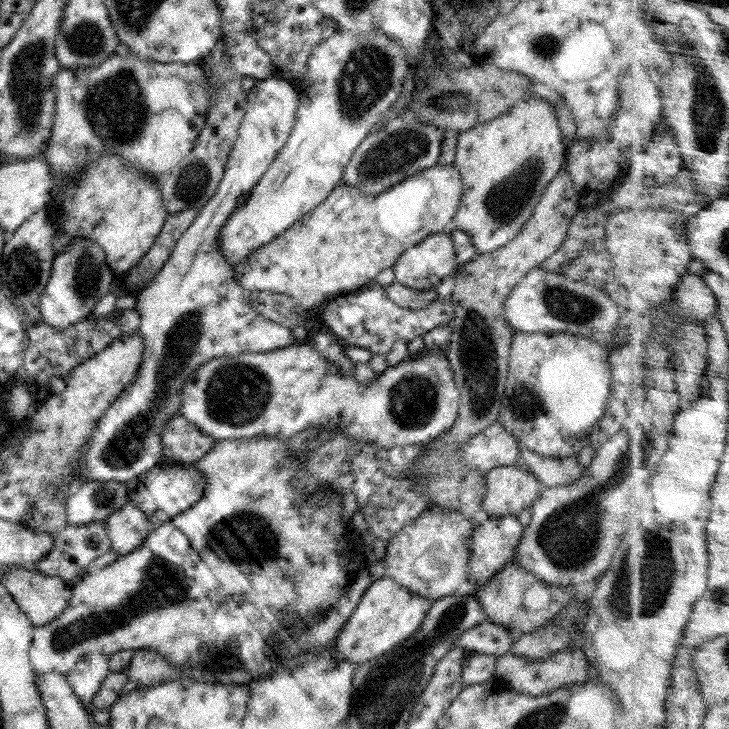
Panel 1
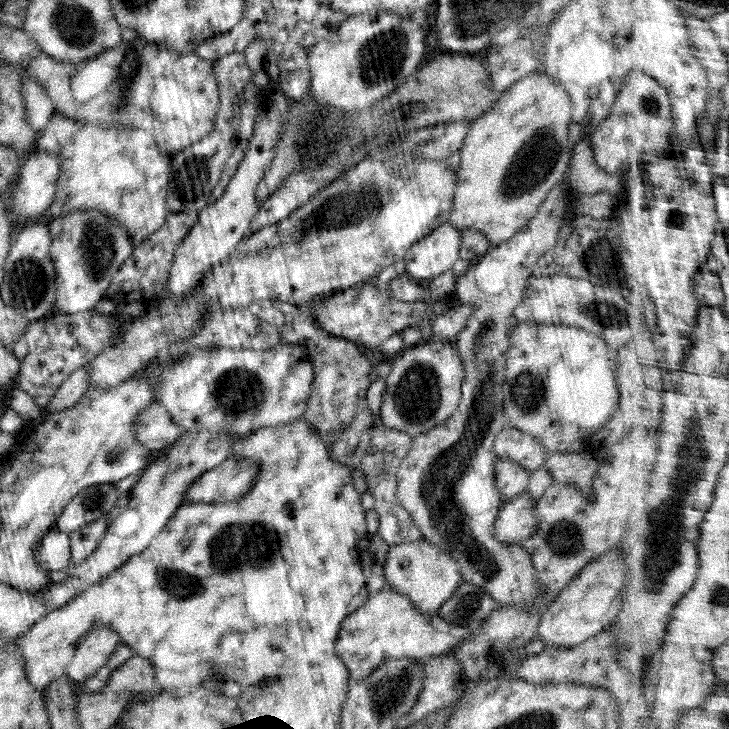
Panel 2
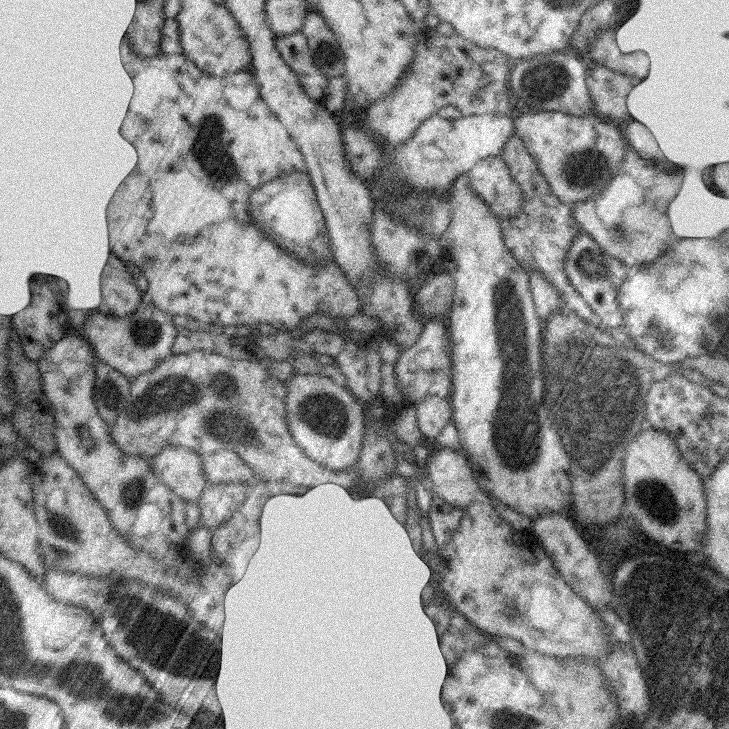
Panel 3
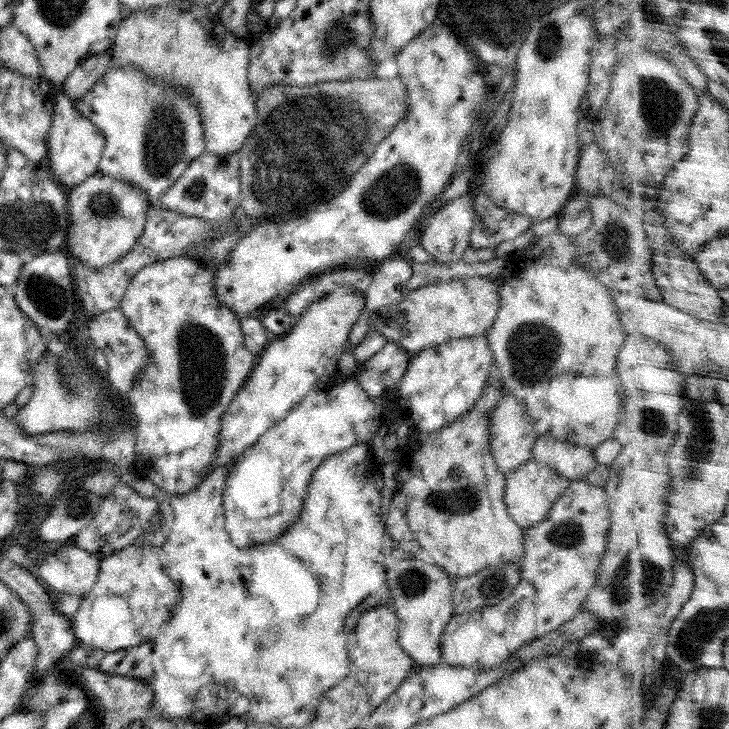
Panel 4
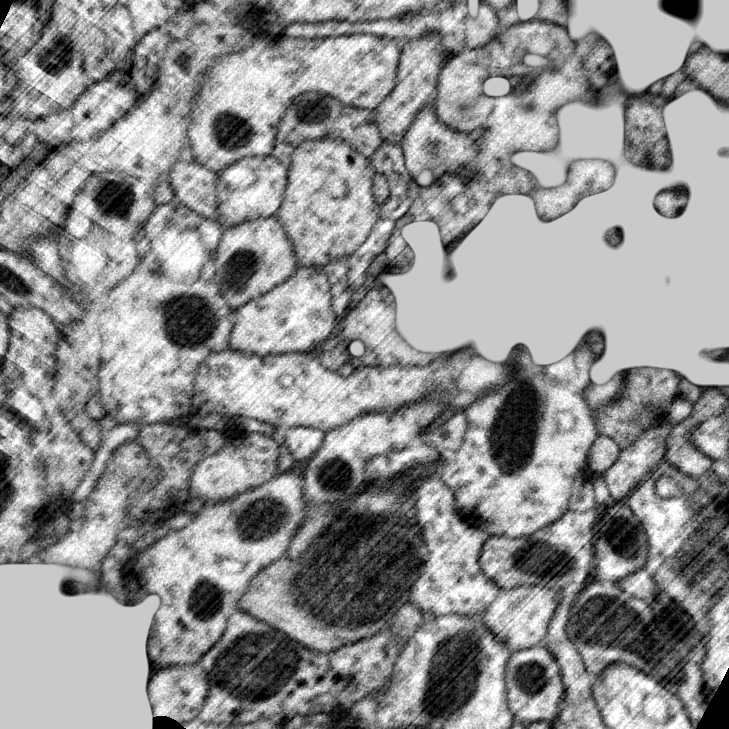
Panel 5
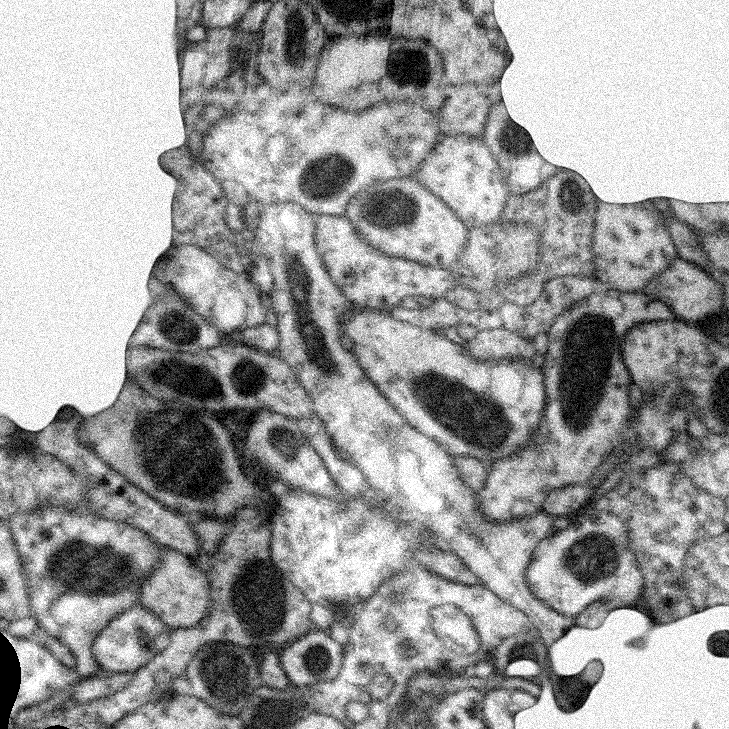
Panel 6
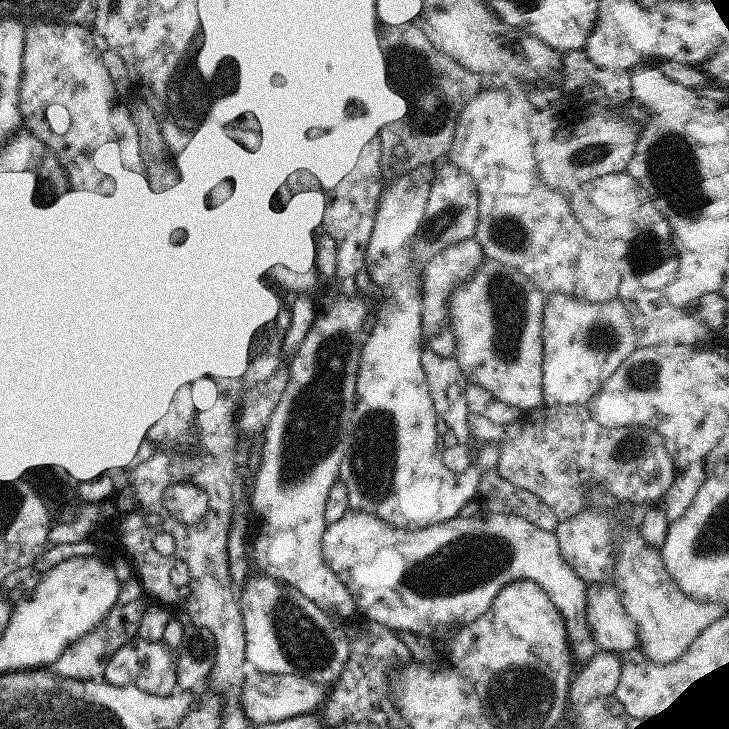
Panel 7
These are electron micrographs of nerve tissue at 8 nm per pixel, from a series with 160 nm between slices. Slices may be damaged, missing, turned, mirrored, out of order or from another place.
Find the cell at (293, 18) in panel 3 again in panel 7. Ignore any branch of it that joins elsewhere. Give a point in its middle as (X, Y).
(267, 697)

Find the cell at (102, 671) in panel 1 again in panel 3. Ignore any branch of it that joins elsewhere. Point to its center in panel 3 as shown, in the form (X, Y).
(210, 38)

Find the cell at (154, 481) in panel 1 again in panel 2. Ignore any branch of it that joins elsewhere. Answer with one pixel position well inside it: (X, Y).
(233, 478)

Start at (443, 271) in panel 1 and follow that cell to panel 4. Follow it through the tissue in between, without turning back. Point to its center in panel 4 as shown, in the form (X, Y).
(447, 236)

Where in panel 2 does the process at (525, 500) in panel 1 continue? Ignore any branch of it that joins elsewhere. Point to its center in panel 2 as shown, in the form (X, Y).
(513, 479)

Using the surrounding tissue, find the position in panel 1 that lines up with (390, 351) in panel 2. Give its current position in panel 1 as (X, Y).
(390, 351)

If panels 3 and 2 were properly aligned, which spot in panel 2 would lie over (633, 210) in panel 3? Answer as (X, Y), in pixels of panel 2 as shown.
(128, 164)

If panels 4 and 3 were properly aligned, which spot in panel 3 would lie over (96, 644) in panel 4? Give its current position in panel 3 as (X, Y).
(192, 17)

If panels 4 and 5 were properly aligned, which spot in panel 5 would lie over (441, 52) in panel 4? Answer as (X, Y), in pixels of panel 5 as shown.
(174, 624)

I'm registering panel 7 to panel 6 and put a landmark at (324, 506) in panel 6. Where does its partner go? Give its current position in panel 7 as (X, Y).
(222, 400)

